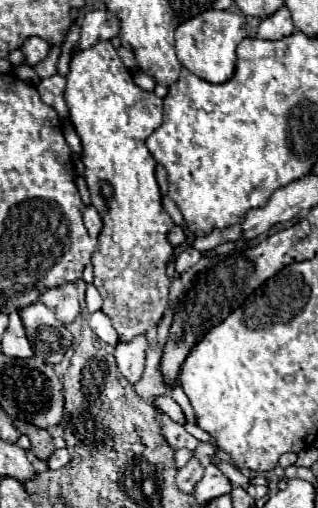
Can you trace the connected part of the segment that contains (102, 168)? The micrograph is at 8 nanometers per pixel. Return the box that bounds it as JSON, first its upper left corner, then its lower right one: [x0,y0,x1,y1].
[65,40,175,342]

